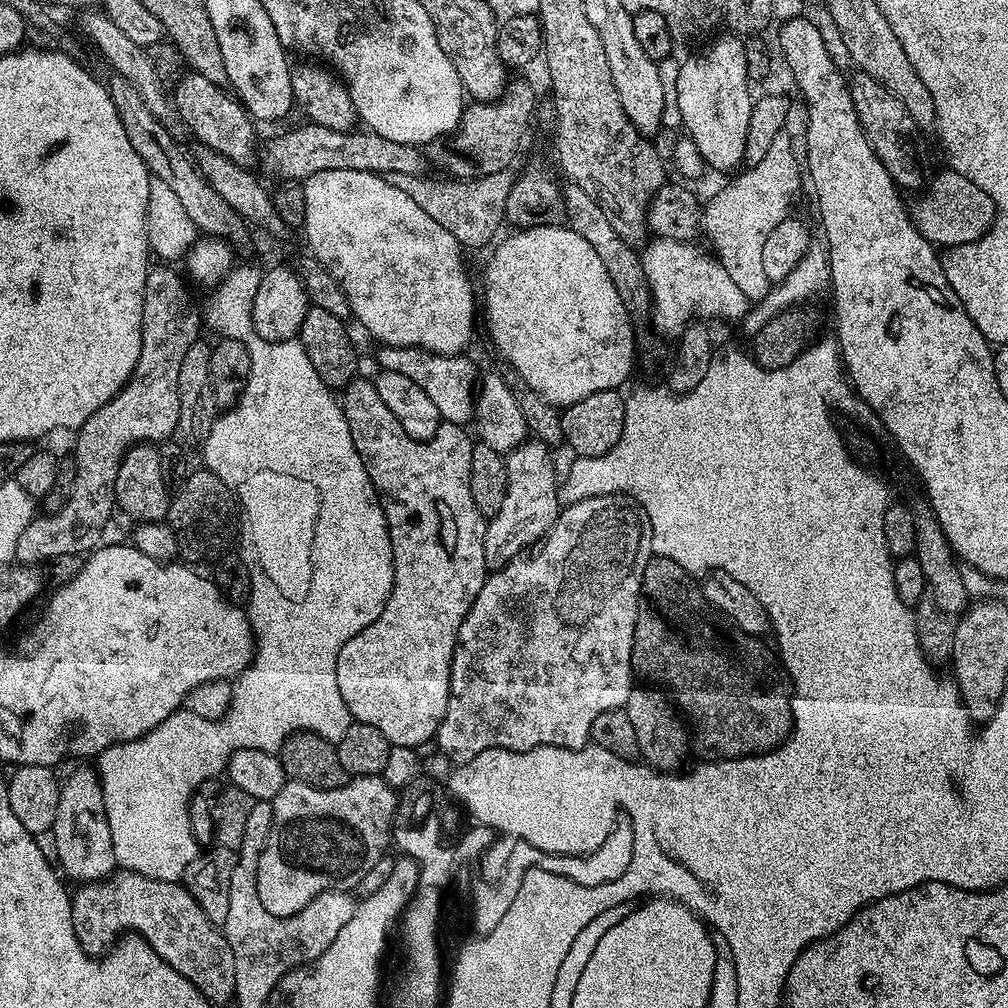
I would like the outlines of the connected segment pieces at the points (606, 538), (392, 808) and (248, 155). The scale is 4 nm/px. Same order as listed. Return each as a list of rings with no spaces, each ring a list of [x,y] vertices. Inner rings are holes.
[[[589,494],[582,502],[561,507],[559,518],[554,521],[547,536],[535,551],[531,554],[521,554],[506,567],[495,569],[485,579],[482,590],[478,590],[478,598],[474,598],[458,630],[450,666],[452,697],[448,700],[446,714],[434,737],[434,744],[444,751],[445,758],[453,760],[451,763],[459,766],[470,762],[470,758],[482,754],[482,750],[491,748],[528,751],[540,746],[580,748],[589,743],[594,718],[598,718],[598,714],[606,714],[606,710],[624,708],[628,703],[628,695],[632,693],[634,687],[632,647],[636,607],[640,601],[642,574],[653,555],[652,527],[648,515],[635,500],[624,494]]]
[[[383,775],[378,776],[358,776],[349,779],[347,784],[341,788],[315,788],[309,784],[303,784],[297,780],[288,780],[282,786],[279,794],[270,801],[272,806],[272,825],[270,826],[270,834],[268,841],[264,843],[264,849],[260,851],[258,858],[258,874],[256,875],[256,885],[258,886],[258,902],[262,902],[262,906],[266,906],[266,910],[270,910],[270,914],[275,916],[293,916],[298,914],[309,904],[314,898],[318,898],[318,894],[329,890],[338,892],[348,892],[355,890],[358,882],[365,877],[366,872],[388,851],[388,835],[394,832],[394,821],[396,819],[396,798],[397,789],[391,788]]]
[[[189,71],[176,81],[174,91],[174,112],[180,115],[181,122],[201,140],[200,144],[205,149],[243,166],[251,165],[251,160],[253,163],[257,159],[257,125],[243,104],[229,95],[221,85],[210,82],[210,78],[202,78],[202,74]]]

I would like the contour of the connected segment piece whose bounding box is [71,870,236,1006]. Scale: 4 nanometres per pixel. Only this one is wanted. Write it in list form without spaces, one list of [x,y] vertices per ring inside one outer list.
[[[116,870],[107,880],[84,882],[77,888],[80,889],[71,893],[74,934],[82,950],[88,955],[97,958],[105,955],[125,934],[143,936],[167,964],[174,966],[174,970],[178,970],[182,978],[194,982],[194,986],[198,986],[200,993],[214,1006],[220,1006],[227,1000],[229,1003],[235,997],[234,950],[230,950],[230,942],[226,942],[223,931],[212,924],[210,918],[206,918],[202,906],[198,906],[198,902],[183,883],[175,880],[155,880],[137,872]]]

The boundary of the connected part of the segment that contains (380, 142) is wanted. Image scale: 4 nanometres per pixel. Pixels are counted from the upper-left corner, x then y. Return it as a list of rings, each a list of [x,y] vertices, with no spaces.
[[[305,123],[305,128],[294,132],[284,132],[273,140],[263,141],[262,151],[258,156],[261,164],[277,181],[299,180],[301,182],[318,174],[322,170],[358,170],[374,172],[387,178],[390,174],[421,175],[426,168],[426,156],[417,145],[406,142],[390,142],[382,134],[367,130],[339,132],[330,130],[321,124]]]

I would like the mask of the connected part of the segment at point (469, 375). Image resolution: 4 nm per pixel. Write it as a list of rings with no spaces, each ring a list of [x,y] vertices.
[[[385,344],[377,347],[376,360],[379,367],[386,372],[406,374],[406,378],[414,378],[422,390],[438,406],[441,421],[450,424],[467,425],[474,416],[474,397],[478,391],[478,375],[476,368],[467,360],[467,355],[439,356],[421,348],[406,348]]]

